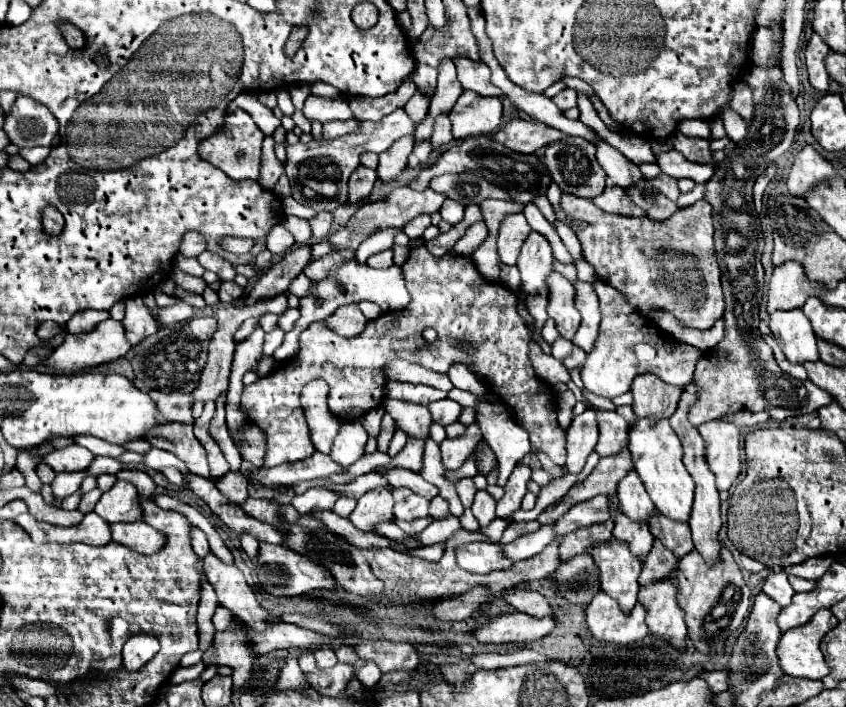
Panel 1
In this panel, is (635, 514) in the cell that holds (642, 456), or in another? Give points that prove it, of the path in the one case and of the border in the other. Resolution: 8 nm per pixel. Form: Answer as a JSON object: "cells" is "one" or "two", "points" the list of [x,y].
{"cells":"two","points":[[634,468],[639,474],[641,481],[643,481],[646,492],[651,496],[656,510]]}

